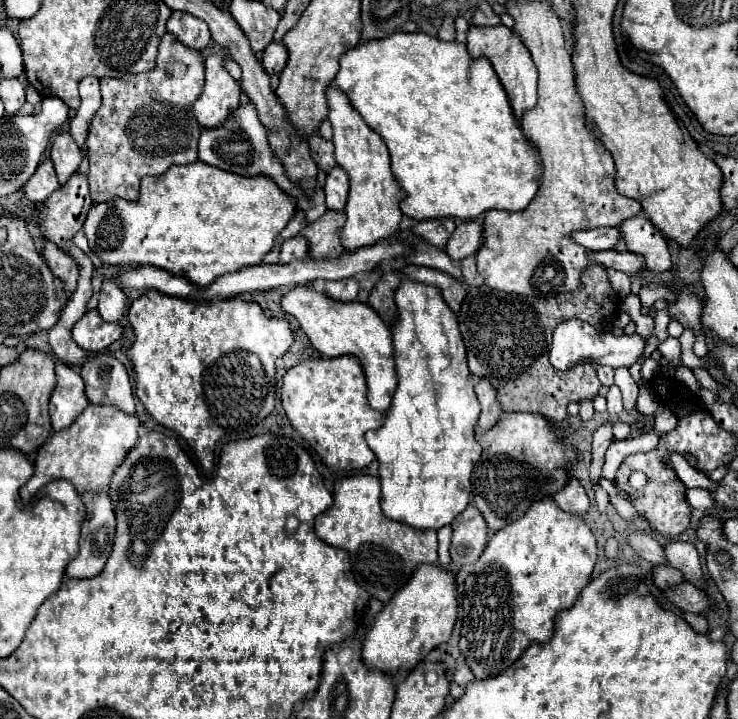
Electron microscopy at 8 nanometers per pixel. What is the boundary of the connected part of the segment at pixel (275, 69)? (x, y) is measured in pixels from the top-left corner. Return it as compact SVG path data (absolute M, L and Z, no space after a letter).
M269 43L263 51L263 67L267 71L267 75L275 75L281 73L287 61L287 49L283 47L283 43Z

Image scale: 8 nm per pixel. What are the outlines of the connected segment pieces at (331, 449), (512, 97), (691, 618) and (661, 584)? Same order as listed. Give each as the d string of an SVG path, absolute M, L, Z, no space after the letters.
M355 357L307 359L285 373L281 391L289 423L329 469L359 471L371 465L375 455L365 443L365 433L369 429L379 429L383 425L383 415L367 403L365 375Z
M505 25L471 27L467 33L467 49L473 59L487 57L491 61L491 65L509 97L509 103L511 103L511 109L513 109L513 115L517 121L521 119L521 115L525 111L535 107L535 103L537 103L537 71L535 71L535 65L533 65L533 59L531 59L527 47L521 43L519 35L513 35L513 31L507 29Z
M683 613L683 615L685 615L685 621L691 625L691 629L693 629L695 633L707 633L707 631L709 631L705 617L693 615L693 613Z
M659 565L653 569L653 583L659 589L669 589L673 585L679 585L683 581L683 573L671 565Z

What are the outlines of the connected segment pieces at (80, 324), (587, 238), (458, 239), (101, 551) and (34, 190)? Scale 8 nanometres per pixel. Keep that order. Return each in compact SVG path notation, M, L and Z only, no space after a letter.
M97 309L87 311L73 327L75 343L87 353L105 351L111 343L115 343L123 333L119 323L107 323L101 319Z
M595 227L595 229L583 229L577 233L571 233L571 239L585 247L587 251L607 251L613 249L619 241L619 229L615 227Z
M465 221L457 225L453 235L447 241L447 255L453 261L461 261L467 255L475 255L477 247L481 245L481 223L477 221Z
M107 487L85 505L89 517L81 525L79 555L67 565L67 575L75 579L89 579L101 573L111 553L115 539L115 509Z
M49 159L43 161L43 163L39 163L35 175L23 185L25 197L29 201L33 201L33 203L45 201L57 189L59 189L59 181L55 177L55 169L53 169L53 163Z

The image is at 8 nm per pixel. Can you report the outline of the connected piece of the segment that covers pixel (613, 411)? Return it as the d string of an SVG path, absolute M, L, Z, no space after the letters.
M611 385L609 387L609 393L607 393L607 411L611 415L613 421L619 419L621 411L623 411L623 401L621 401L621 391L617 385Z

